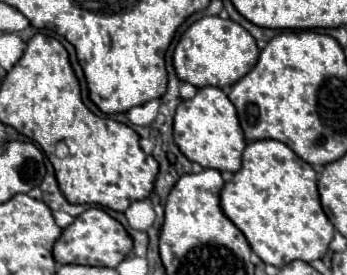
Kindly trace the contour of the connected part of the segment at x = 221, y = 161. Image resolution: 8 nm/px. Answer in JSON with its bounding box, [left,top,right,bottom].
[173,86,245,172]

